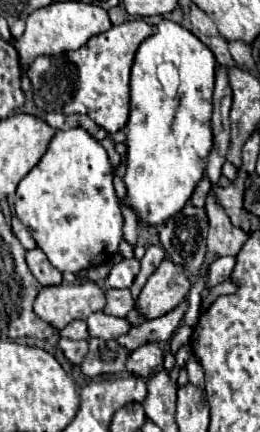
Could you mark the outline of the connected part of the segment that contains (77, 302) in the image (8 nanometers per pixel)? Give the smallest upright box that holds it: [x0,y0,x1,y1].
[35,281,105,329]

